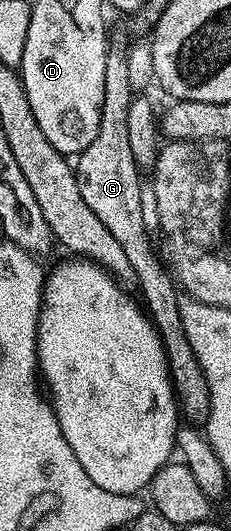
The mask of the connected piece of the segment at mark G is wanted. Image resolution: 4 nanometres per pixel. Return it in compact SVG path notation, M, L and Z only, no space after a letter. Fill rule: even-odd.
M122 32L109 33L105 81L103 83L102 113L98 124L97 137L89 146L75 157L76 181L78 191L82 194L86 206L98 214L102 226L118 238L130 266L134 269L137 291L141 292L147 315L159 334L163 344L164 356L167 358L168 374L171 378L173 393L177 398L181 415L187 423L198 426L205 423L209 416L210 393L206 385L205 372L197 360L197 356L186 337L182 324L179 291L175 279L169 269L160 262L154 254L148 237L150 232L142 217L141 192L143 183L140 182L140 168L133 160L128 160L130 136L127 129L127 111L134 95L127 77L128 57L127 48L130 40Z

